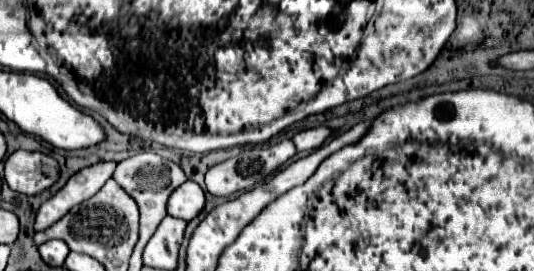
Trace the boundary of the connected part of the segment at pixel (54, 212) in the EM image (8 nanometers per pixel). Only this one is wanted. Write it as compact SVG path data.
M97 162L93 166L87 166L79 172L75 172L57 194L53 194L47 202L41 204L41 208L37 210L37 216L35 216L35 224L33 224L35 232L47 230L61 216L65 216L73 206L77 206L77 204L89 200L93 194L97 194L99 188L111 178L115 166L117 166L115 162Z

